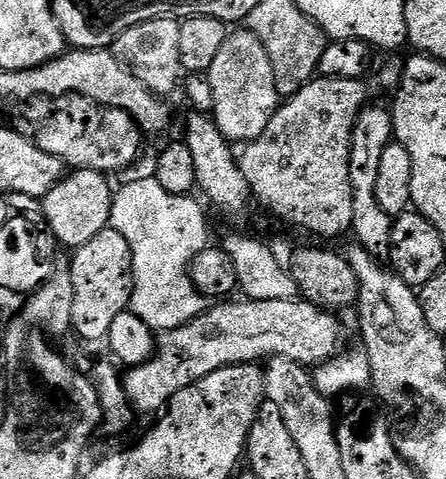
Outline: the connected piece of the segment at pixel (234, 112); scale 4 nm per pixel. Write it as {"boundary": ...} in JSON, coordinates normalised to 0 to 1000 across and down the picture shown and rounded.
{"boundary":[[[554,58],[534,63],[534,71],[516,69],[500,100],[491,100],[491,117],[482,117],[482,134],[464,148],[482,200],[473,244],[516,299],[567,296],[590,284],[590,267],[599,267],[626,219],[599,100]]]}

